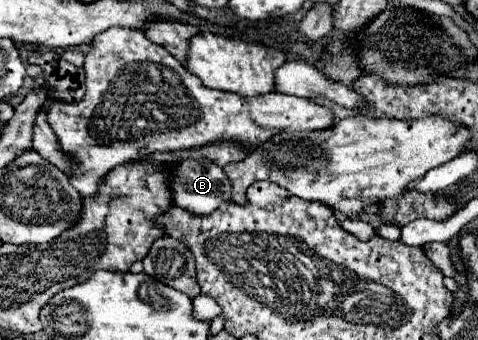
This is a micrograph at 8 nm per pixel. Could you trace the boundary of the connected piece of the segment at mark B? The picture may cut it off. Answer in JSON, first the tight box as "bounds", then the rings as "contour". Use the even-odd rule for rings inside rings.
{"bounds":[171,161,231,215],"contour":[[[185,161],[171,169],[175,205],[195,215],[213,213],[221,201],[231,199],[231,185],[225,171],[213,163]]]}

